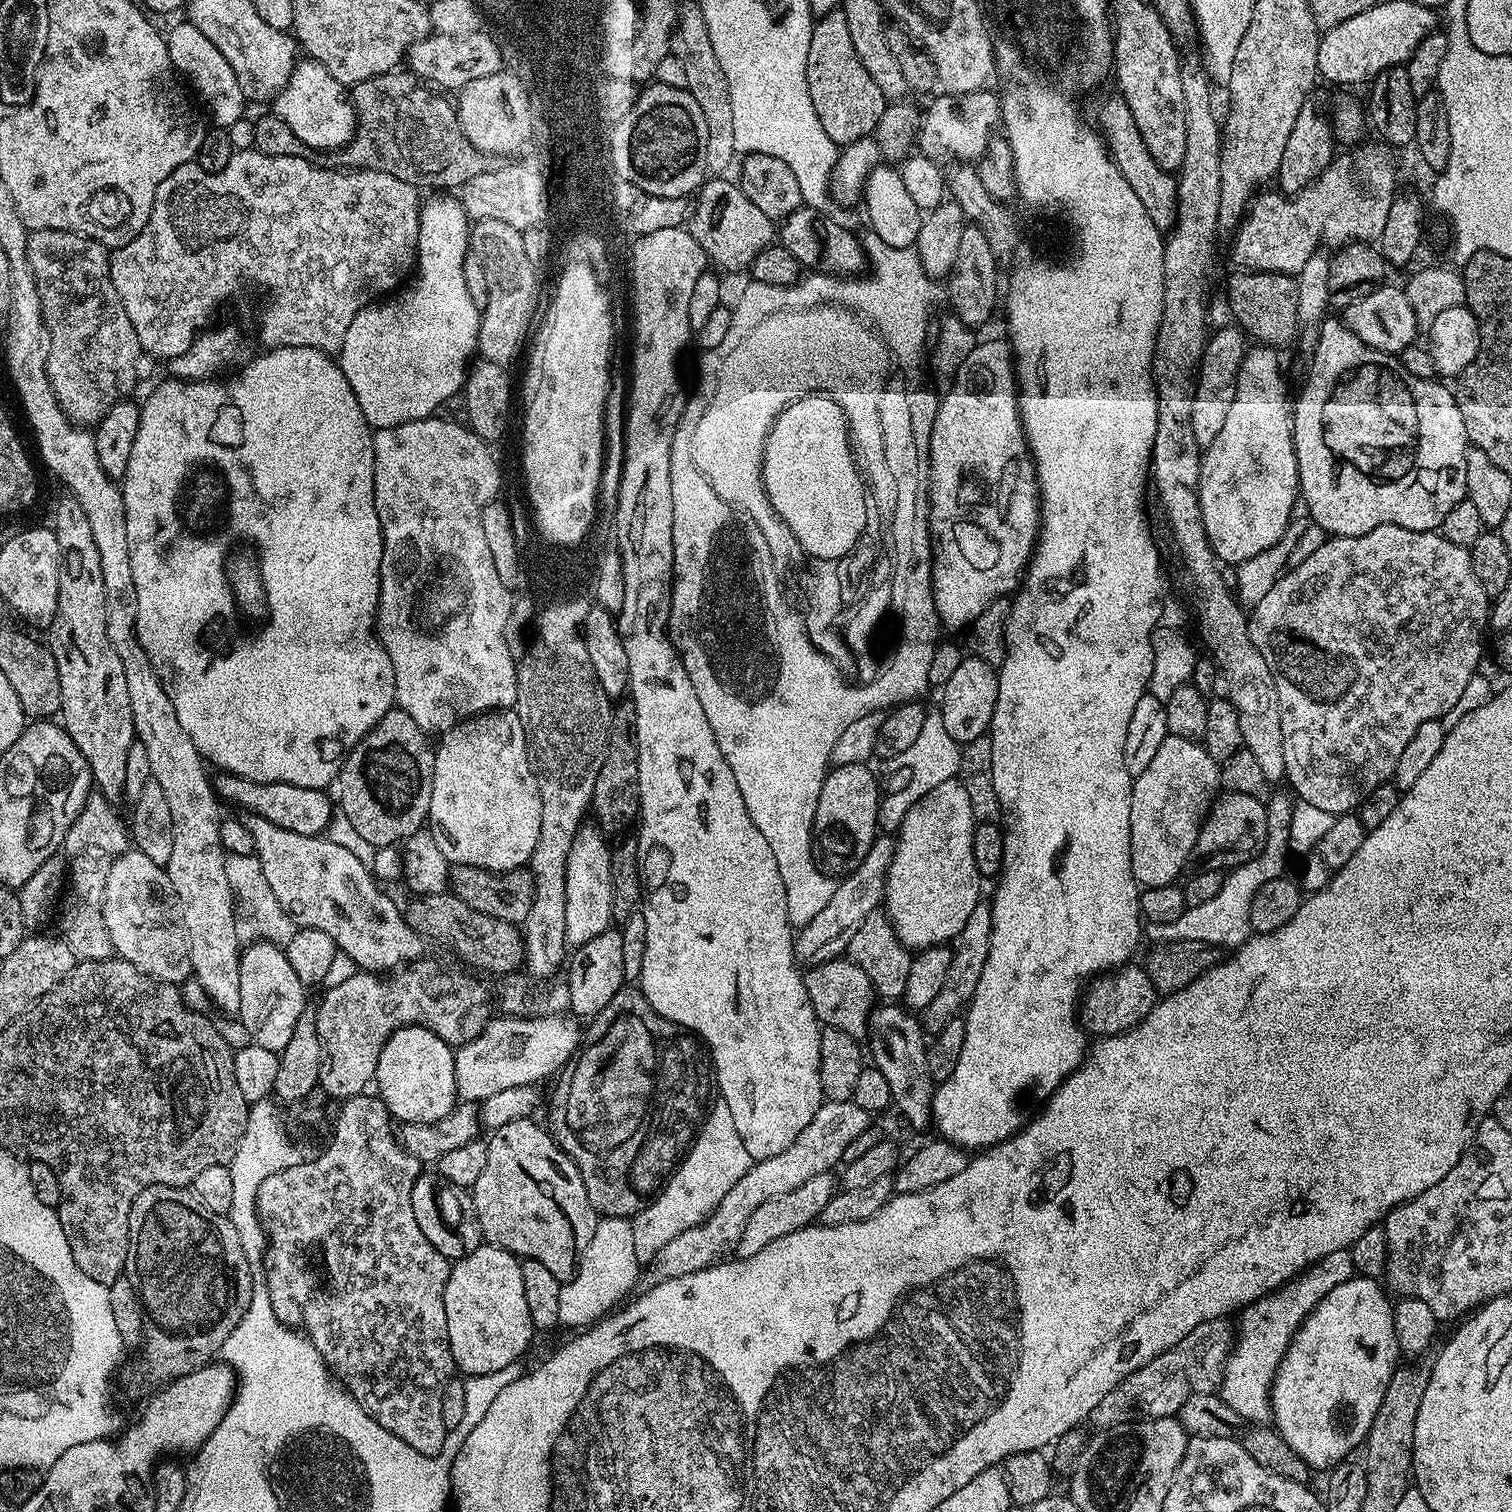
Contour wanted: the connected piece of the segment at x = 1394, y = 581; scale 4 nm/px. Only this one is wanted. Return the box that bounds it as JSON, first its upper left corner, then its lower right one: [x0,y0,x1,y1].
[1248,524,1490,814]

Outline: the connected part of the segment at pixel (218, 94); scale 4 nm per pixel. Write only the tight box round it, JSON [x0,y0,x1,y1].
[165,20,248,128]

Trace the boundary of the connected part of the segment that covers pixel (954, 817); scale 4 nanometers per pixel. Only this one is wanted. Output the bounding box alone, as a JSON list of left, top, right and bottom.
[883,778,982,950]

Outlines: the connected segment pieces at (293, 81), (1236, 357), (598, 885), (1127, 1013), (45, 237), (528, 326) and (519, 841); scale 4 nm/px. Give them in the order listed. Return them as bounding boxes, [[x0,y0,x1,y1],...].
[[270,58,356,150],[1193,327,1246,449],[566,827,613,946],[1078,962,1158,1037],[26,228,142,426],[470,220,540,365],[426,710,542,872]]

